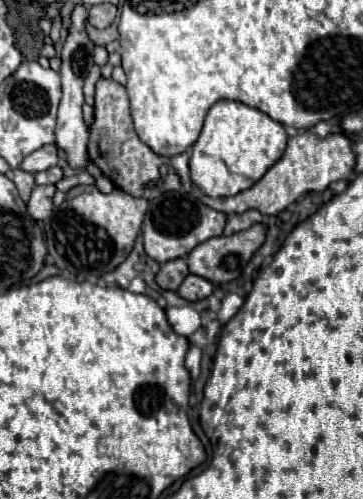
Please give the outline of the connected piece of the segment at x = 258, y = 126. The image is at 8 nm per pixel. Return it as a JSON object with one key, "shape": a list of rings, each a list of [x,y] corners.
{"shape":[[[220,100],[208,110],[200,138],[192,146],[192,182],[206,196],[234,196],[256,184],[266,174],[266,170],[284,154],[286,140],[288,136],[284,126],[272,120],[268,114],[242,102]]]}

